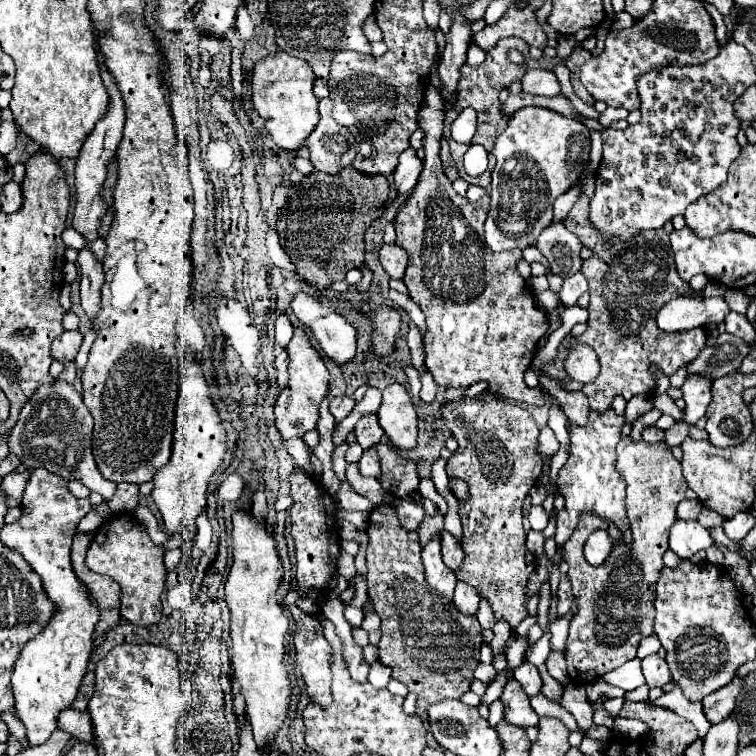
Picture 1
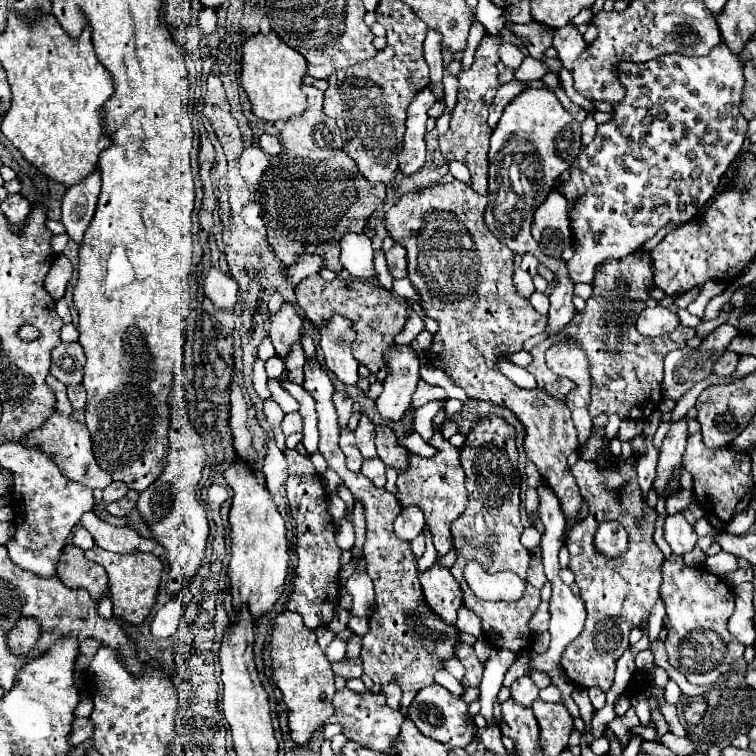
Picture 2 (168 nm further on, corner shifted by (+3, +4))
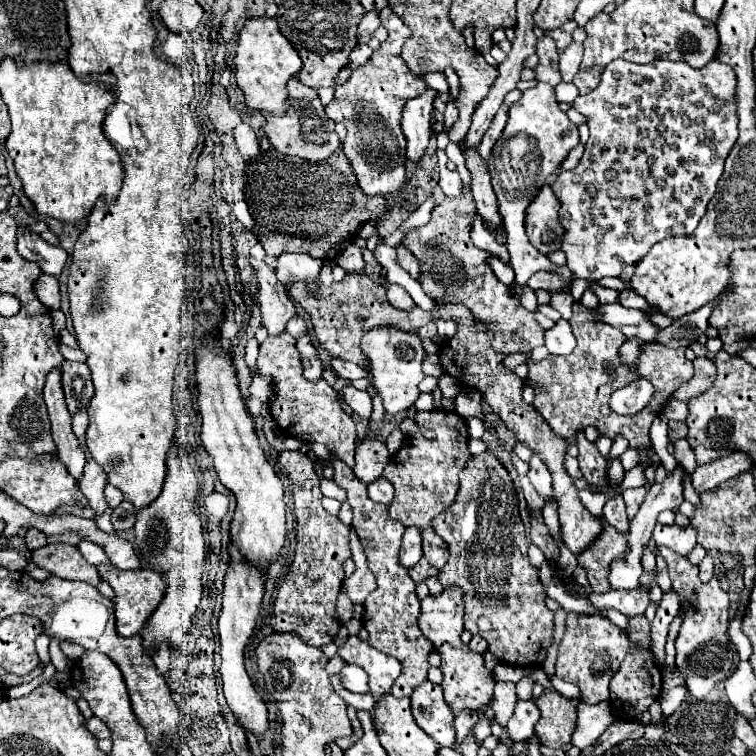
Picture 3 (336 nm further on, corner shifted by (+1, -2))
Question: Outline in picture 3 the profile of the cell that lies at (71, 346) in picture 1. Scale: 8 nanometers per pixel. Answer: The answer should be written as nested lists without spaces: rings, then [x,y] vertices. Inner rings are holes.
[[[65,361],[61,365],[61,383],[65,391],[65,401],[71,413],[79,407],[89,405],[89,399],[93,397],[93,383],[91,383],[87,363]]]

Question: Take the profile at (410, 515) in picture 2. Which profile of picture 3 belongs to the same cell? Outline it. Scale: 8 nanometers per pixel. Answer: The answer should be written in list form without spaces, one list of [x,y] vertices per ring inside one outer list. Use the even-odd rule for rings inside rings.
[[[407,527],[403,533],[403,539],[401,539],[401,549],[399,549],[401,565],[411,569],[421,557],[423,557],[423,553],[421,553],[421,531],[417,527]]]

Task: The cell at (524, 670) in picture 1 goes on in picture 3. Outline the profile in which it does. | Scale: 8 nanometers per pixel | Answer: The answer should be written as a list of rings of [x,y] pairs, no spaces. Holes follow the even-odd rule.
[[[527,699],[527,701],[517,701],[515,705],[515,713],[507,723],[509,735],[513,741],[523,741],[529,735],[533,735],[533,727],[537,723],[537,719],[541,717],[541,711],[535,705],[535,699]]]

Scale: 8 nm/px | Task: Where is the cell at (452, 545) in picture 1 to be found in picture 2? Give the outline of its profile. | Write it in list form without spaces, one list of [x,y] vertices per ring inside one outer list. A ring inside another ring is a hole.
[[[435,429],[433,437],[429,439],[429,445],[437,449],[433,457],[419,457],[415,453],[409,453],[409,467],[405,473],[399,473],[397,477],[397,501],[401,507],[419,507],[425,515],[427,529],[433,535],[433,545],[439,557],[447,555],[451,551],[451,521],[457,519],[465,507],[467,507],[467,491],[465,491],[465,473],[459,463],[459,447],[453,447],[441,433],[441,429]]]

